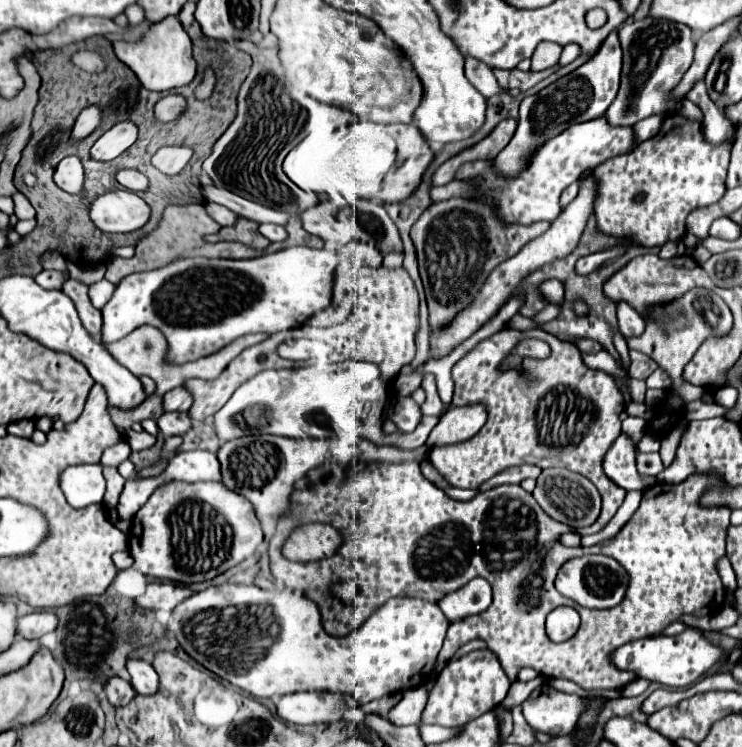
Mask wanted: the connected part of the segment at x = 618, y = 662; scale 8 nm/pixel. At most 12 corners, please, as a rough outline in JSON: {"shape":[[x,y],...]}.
{"shape":[[699,629],[615,649],[617,669],[683,689],[723,649]]}

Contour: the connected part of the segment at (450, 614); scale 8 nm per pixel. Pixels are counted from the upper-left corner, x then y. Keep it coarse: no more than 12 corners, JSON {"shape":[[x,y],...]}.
{"shape":[[482,577],[439,601],[449,621],[485,611],[491,585]]}

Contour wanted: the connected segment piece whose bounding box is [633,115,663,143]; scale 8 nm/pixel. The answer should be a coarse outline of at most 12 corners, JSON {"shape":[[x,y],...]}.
{"shape":[[661,115],[639,121],[633,127],[637,143],[659,131]]}

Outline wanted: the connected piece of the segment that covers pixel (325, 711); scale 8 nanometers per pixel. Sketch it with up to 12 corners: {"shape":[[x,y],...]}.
{"shape":[[327,691],[289,693],[277,715],[295,725],[333,723],[345,697]]}

